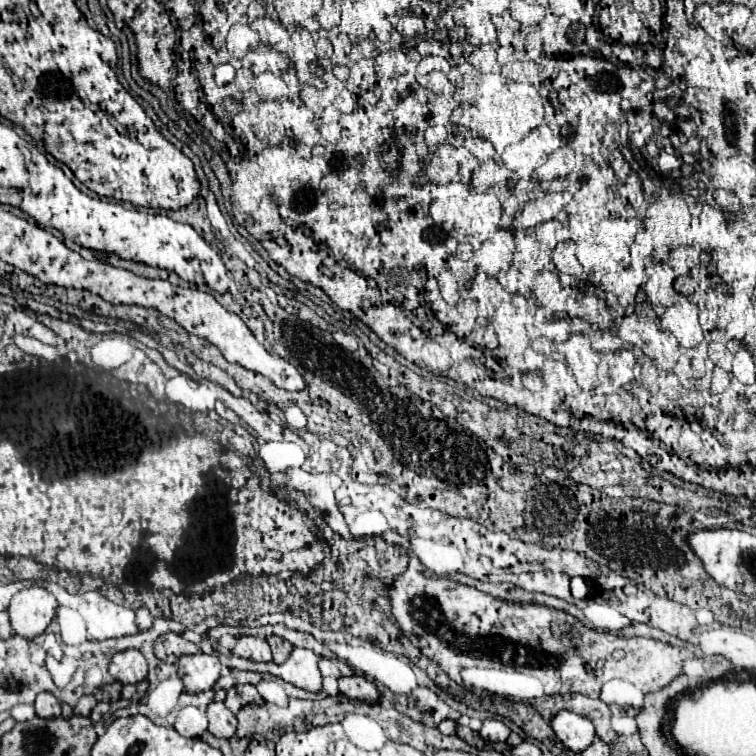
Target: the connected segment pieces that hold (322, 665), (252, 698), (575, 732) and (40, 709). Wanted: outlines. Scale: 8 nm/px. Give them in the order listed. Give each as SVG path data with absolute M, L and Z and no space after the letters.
M324 656L318 658L318 668L320 668L322 676L334 676L334 678L348 676L354 672L346 662L342 662L338 658L324 658Z
M244 684L244 686L232 686L228 690L228 696L226 696L226 708L232 710L234 714L238 714L238 710L250 702L256 702L256 704L262 704L262 696L258 694L258 690L252 686L252 684Z
M560 710L552 718L552 730L560 738L560 742L572 752L582 752L584 748L588 748L596 736L596 730L590 718L574 714L570 710Z
M40 692L36 696L36 714L40 718L54 718L54 716L60 716L60 702L54 698L54 694L50 692Z

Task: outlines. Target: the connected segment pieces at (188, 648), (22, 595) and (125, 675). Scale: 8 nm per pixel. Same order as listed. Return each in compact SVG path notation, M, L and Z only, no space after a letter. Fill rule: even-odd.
M168 632L162 634L156 642L154 642L154 656L164 660L164 662L178 662L180 656L184 654L198 654L200 648L188 640L184 640L180 634Z
M32 584L14 594L8 606L12 628L18 636L24 638L40 636L46 630L46 626L54 620L56 610L56 598L38 584Z
M122 650L112 656L110 674L122 684L136 684L146 678L148 662L138 650Z

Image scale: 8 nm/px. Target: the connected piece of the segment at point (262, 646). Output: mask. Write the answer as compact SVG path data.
M238 636L236 646L232 650L240 658L248 658L254 662L270 662L270 646L264 636Z

